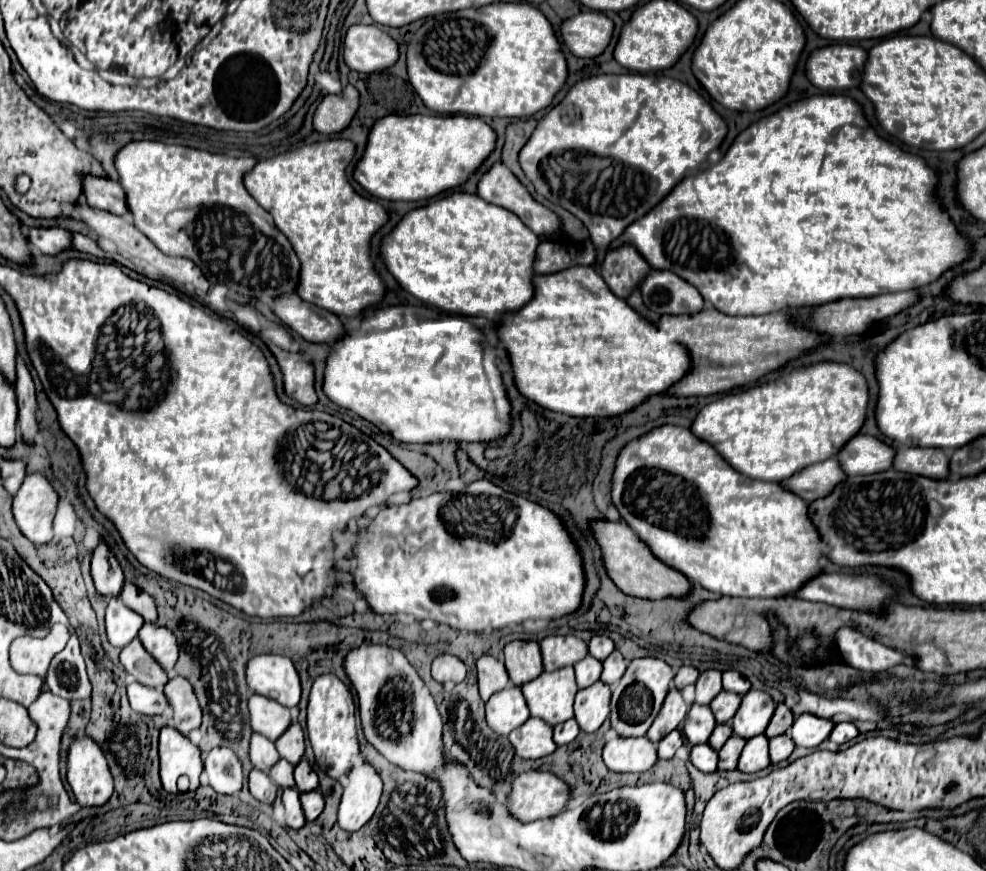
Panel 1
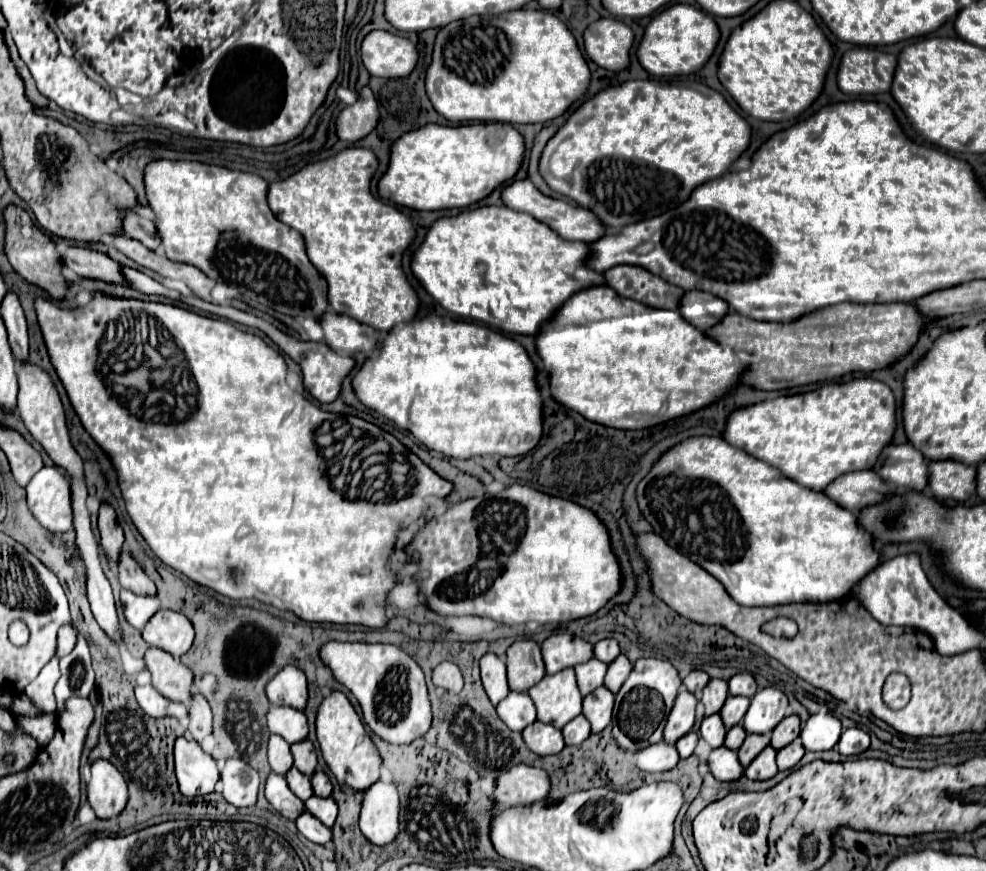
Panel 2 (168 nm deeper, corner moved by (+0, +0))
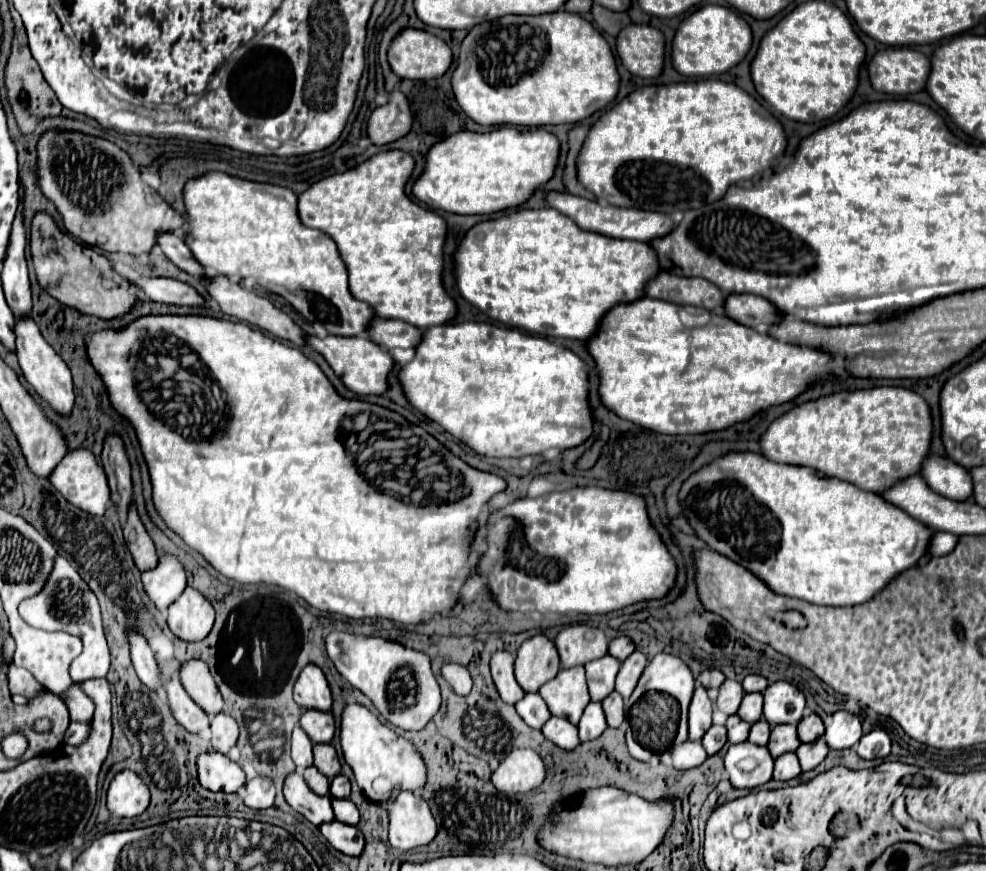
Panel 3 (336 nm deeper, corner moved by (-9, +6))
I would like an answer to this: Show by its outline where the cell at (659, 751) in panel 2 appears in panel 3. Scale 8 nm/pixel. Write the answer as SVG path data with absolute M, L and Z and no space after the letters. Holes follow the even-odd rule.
M687 741L683 743L683 747L673 747L671 757L673 757L675 769L693 769L705 763L707 751L699 741Z

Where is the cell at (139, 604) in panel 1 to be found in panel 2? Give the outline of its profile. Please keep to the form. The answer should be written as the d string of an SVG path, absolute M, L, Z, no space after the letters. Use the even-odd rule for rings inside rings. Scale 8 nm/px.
M122 551L118 561L118 573L120 573L120 585L132 593L138 595L156 595L154 583L146 577L146 573L140 569L140 565L130 557L130 553Z

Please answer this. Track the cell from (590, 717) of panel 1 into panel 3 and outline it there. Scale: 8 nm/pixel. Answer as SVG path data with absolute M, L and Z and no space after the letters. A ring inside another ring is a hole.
M613 691L605 701L603 701L603 711L607 717L609 727L619 727L625 719L625 707L623 707L623 697Z

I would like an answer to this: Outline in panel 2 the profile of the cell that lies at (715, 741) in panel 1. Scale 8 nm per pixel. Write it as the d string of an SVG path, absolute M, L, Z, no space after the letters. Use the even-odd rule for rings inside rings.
M734 725L726 731L726 737L724 737L724 747L728 749L738 749L738 745L742 745L746 737L746 731L742 729L742 725Z

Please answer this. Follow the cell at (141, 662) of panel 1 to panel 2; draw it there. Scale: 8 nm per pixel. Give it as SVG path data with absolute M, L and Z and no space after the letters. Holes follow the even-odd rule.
M156 647L146 649L144 663L152 675L152 685L158 693L172 701L188 703L192 693L192 673L190 669L186 669L186 665Z

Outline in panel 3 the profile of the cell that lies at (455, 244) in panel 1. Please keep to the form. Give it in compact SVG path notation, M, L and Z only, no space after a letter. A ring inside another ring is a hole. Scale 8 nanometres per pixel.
M515 209L497 219L477 223L455 253L455 275L461 295L491 319L525 329L541 337L587 341L601 327L603 317L619 303L645 297L645 287L659 273L657 251L649 243L623 241L583 231L567 215L547 209Z

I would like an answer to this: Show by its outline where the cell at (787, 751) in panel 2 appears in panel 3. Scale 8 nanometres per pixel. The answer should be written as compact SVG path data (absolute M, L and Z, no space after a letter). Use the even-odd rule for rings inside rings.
M819 737L815 743L803 743L797 751L797 757L799 757L799 763L801 763L801 769L803 771L811 771L815 769L829 753L829 747L825 743L823 737Z

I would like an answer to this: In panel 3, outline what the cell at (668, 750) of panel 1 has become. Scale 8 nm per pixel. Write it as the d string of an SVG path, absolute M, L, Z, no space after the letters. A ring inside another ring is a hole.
M711 725L711 729L703 735L701 739L707 755L715 755L723 749L723 745L727 743L727 729L725 725Z

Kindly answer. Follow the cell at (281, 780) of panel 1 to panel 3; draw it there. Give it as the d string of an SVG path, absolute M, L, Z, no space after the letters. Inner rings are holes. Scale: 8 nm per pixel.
M307 767L305 769L305 781L317 795L327 795L329 793L329 779L323 773L319 773L317 767Z

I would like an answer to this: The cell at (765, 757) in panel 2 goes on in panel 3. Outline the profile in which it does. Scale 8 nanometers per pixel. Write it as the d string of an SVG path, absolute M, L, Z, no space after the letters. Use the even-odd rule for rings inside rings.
M787 753L787 755L781 755L779 759L775 759L775 775L773 779L777 781L789 781L789 779L795 779L799 777L803 771L801 771L801 765L799 765L799 759L795 753Z

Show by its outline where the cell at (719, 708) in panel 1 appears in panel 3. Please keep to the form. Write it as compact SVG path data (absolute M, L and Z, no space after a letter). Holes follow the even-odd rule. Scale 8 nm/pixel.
M747 693L737 713L747 723L757 723L763 717L763 695L761 693Z

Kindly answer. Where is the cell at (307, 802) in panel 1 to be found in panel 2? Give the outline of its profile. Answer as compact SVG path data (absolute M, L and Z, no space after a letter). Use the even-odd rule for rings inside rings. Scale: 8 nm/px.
M310 797L304 805L326 827L330 827L334 823L338 807L336 807L336 801L332 797L326 797L326 799L324 797Z

